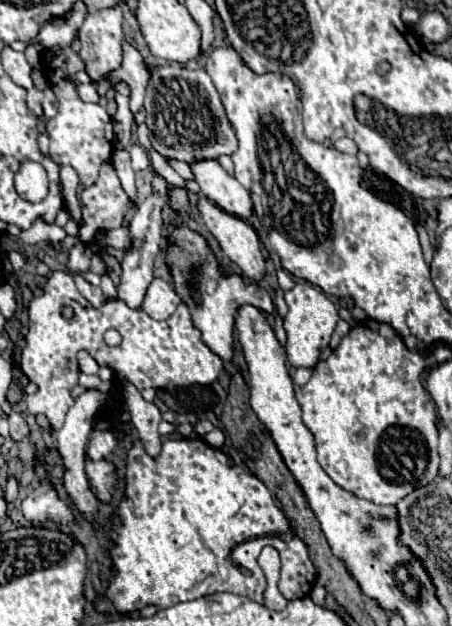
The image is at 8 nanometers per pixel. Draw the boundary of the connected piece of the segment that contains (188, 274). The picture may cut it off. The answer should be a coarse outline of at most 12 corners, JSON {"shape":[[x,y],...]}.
{"shape":[[187,225],[169,235],[165,263],[203,343],[233,361],[233,317],[271,295],[225,275],[207,239]]}

